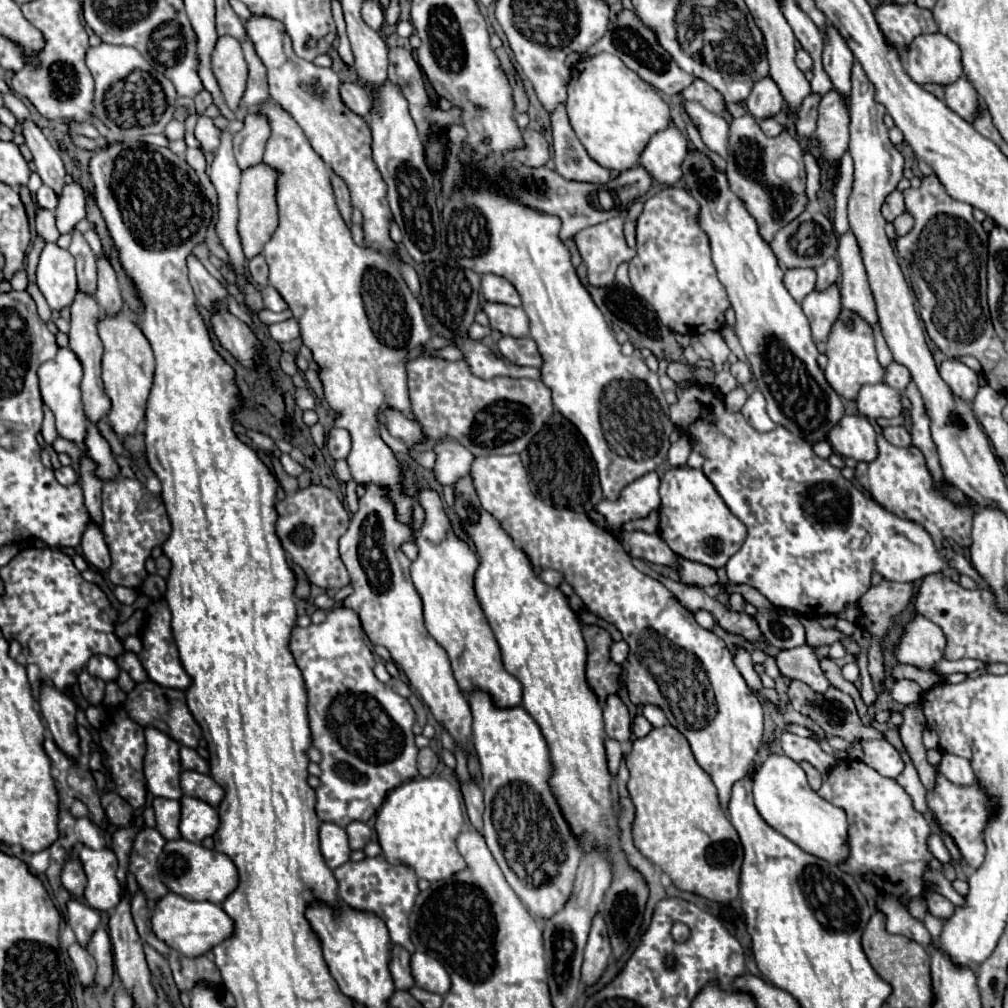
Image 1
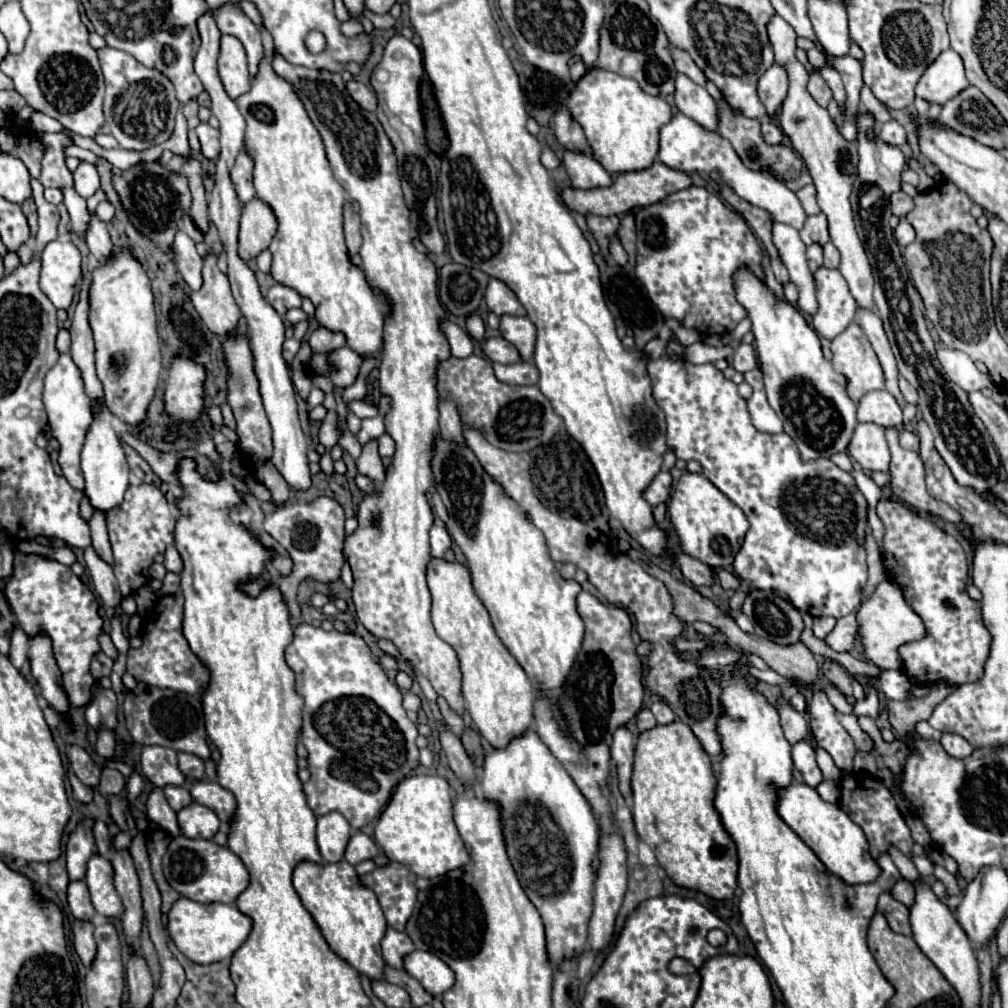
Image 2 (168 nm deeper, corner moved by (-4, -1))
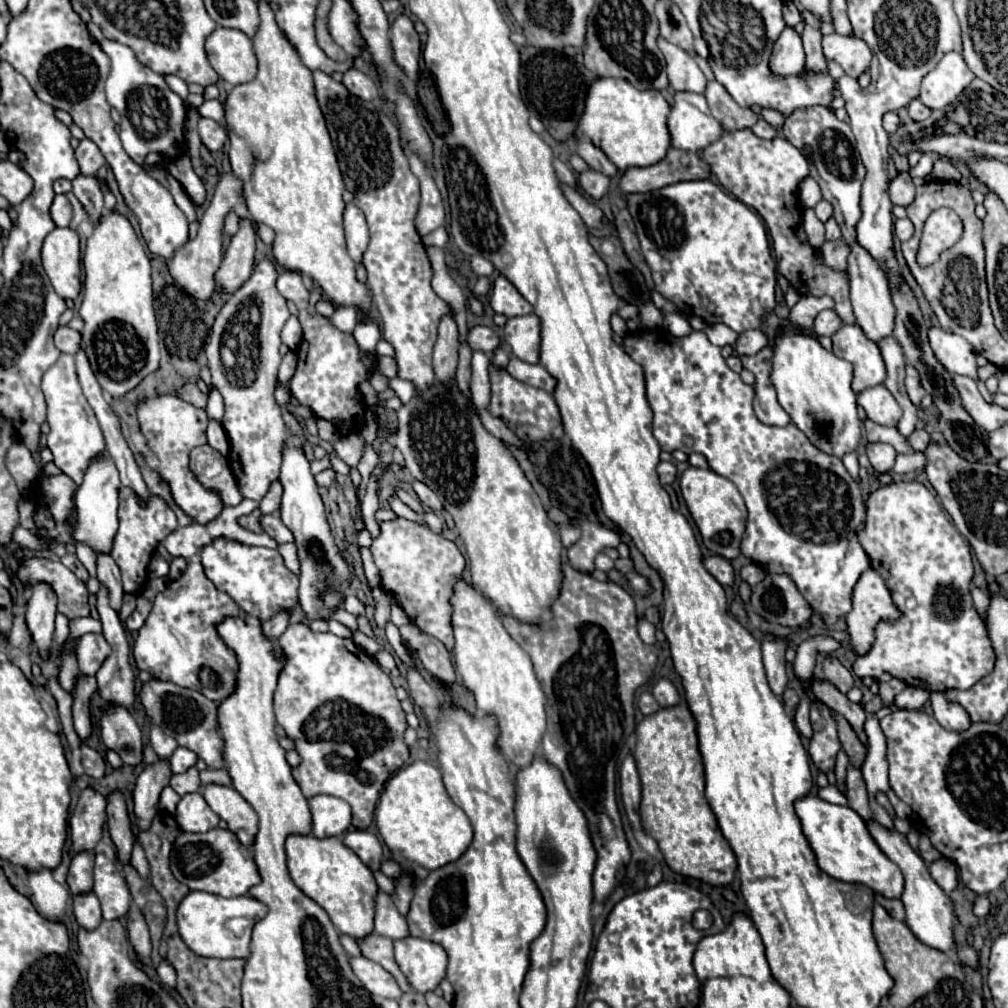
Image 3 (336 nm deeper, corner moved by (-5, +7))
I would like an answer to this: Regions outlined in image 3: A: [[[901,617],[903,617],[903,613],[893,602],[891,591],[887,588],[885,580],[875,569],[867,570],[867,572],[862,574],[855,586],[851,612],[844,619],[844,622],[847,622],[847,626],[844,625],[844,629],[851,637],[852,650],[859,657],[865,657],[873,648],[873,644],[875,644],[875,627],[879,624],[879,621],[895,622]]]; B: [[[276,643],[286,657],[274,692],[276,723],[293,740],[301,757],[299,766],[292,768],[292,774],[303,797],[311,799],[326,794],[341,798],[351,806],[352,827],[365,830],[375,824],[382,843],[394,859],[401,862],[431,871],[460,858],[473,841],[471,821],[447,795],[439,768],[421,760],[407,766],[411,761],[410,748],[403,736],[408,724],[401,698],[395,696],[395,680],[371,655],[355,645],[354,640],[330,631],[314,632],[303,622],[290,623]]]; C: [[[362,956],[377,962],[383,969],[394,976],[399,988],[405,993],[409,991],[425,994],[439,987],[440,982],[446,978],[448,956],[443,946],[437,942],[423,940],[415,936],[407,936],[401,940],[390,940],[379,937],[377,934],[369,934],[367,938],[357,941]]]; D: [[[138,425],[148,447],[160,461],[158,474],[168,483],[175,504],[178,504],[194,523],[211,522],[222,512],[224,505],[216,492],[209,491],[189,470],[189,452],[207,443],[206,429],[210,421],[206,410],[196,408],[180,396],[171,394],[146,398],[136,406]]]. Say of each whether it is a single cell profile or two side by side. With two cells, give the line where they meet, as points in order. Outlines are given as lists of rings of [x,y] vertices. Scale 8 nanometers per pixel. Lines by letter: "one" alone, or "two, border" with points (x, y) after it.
A: one
B: two, border (406, 764), (385, 783), (375, 806), (373, 823)
C: two, border (394, 941), (394, 959), (412, 990)
D: one

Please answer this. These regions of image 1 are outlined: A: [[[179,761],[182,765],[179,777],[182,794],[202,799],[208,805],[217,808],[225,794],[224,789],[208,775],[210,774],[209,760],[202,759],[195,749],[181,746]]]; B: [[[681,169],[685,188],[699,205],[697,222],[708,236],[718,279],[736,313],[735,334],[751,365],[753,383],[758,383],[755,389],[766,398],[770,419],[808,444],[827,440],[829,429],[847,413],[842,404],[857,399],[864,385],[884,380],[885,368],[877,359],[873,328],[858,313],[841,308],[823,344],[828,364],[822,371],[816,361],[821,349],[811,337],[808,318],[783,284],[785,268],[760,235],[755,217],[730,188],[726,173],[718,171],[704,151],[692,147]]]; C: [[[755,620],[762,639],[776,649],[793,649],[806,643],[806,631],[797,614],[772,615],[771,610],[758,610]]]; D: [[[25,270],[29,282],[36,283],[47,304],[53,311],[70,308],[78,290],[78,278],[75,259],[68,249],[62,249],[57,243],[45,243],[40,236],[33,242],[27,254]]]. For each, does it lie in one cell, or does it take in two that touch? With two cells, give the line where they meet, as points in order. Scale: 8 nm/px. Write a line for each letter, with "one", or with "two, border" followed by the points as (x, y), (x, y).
A: two, border (182, 770), (187, 768), (207, 775)
B: two, border (823, 371), (825, 380), (844, 402)
C: one
D: two, border (45, 243), (38, 255), (35, 270), (36, 282)

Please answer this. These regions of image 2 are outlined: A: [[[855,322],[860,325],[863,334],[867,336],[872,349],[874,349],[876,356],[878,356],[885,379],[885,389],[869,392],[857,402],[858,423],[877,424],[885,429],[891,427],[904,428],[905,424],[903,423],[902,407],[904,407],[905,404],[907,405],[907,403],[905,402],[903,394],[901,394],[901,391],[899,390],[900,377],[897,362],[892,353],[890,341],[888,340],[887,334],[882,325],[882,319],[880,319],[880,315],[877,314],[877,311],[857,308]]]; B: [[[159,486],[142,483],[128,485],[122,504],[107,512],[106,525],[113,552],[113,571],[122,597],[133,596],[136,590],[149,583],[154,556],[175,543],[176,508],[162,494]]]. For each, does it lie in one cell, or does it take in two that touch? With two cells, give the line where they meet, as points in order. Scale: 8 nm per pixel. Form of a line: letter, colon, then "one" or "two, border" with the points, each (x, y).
A: two, border (885, 388), (894, 398), (901, 407)
B: one

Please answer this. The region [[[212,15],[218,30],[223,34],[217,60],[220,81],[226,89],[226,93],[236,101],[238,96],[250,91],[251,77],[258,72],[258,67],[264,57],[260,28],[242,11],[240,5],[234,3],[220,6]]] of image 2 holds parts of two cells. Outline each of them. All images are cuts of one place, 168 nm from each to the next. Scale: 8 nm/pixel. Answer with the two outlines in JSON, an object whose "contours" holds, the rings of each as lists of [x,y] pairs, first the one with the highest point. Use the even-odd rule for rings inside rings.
{"contours":[[[[234,3],[220,6],[212,15],[221,34],[235,36],[242,42],[247,54],[250,76],[254,77],[264,57],[260,28],[242,11],[240,5]]],[[[223,35],[220,40],[217,70],[220,81],[230,98],[236,101],[238,96],[250,91],[251,76],[247,54],[242,42],[230,35]]]]}

